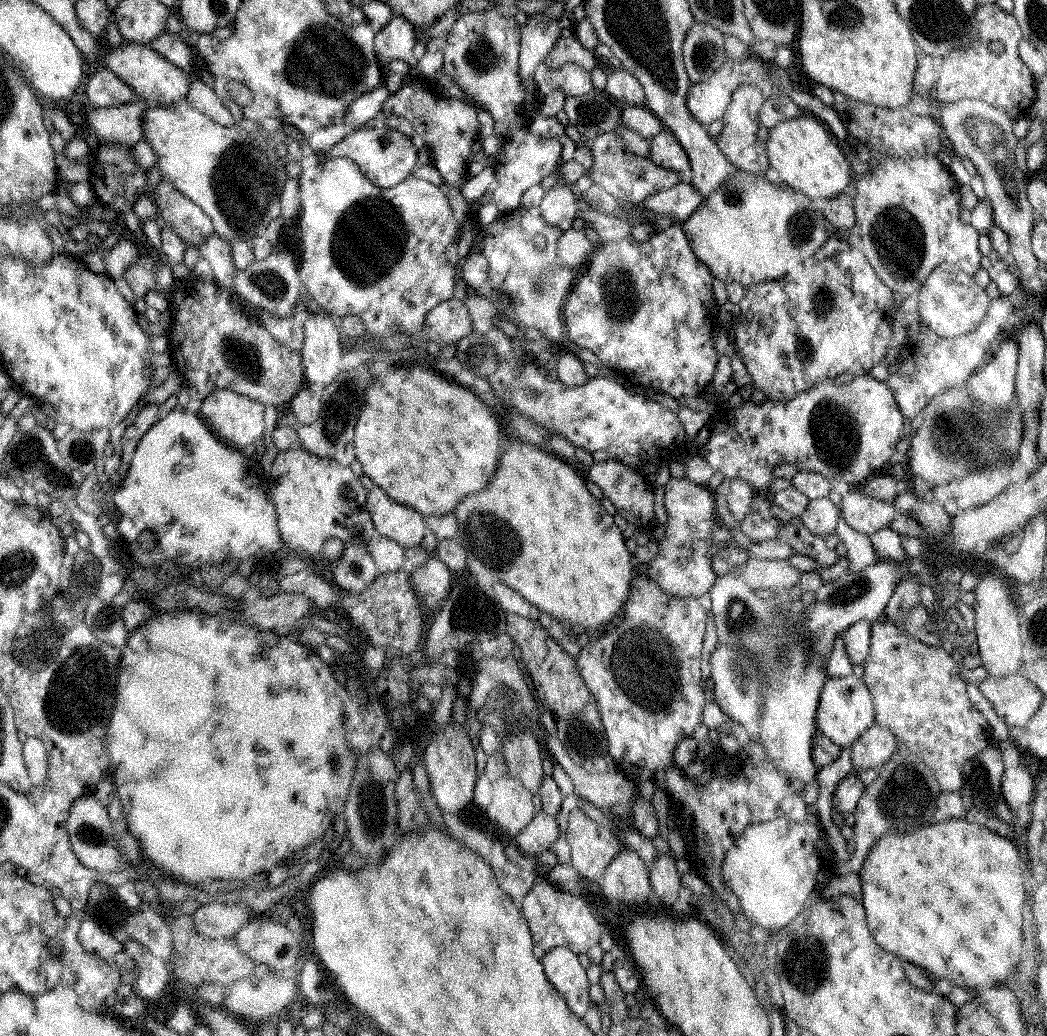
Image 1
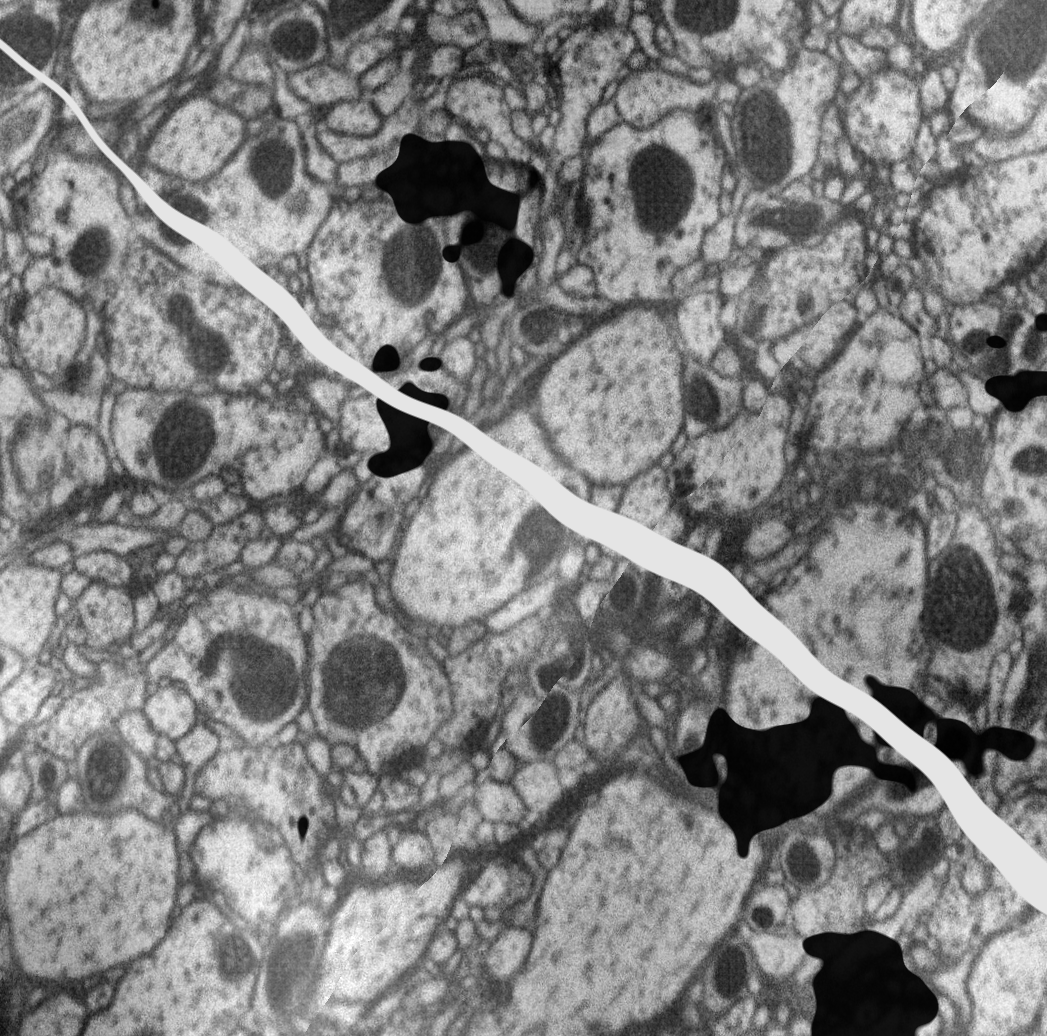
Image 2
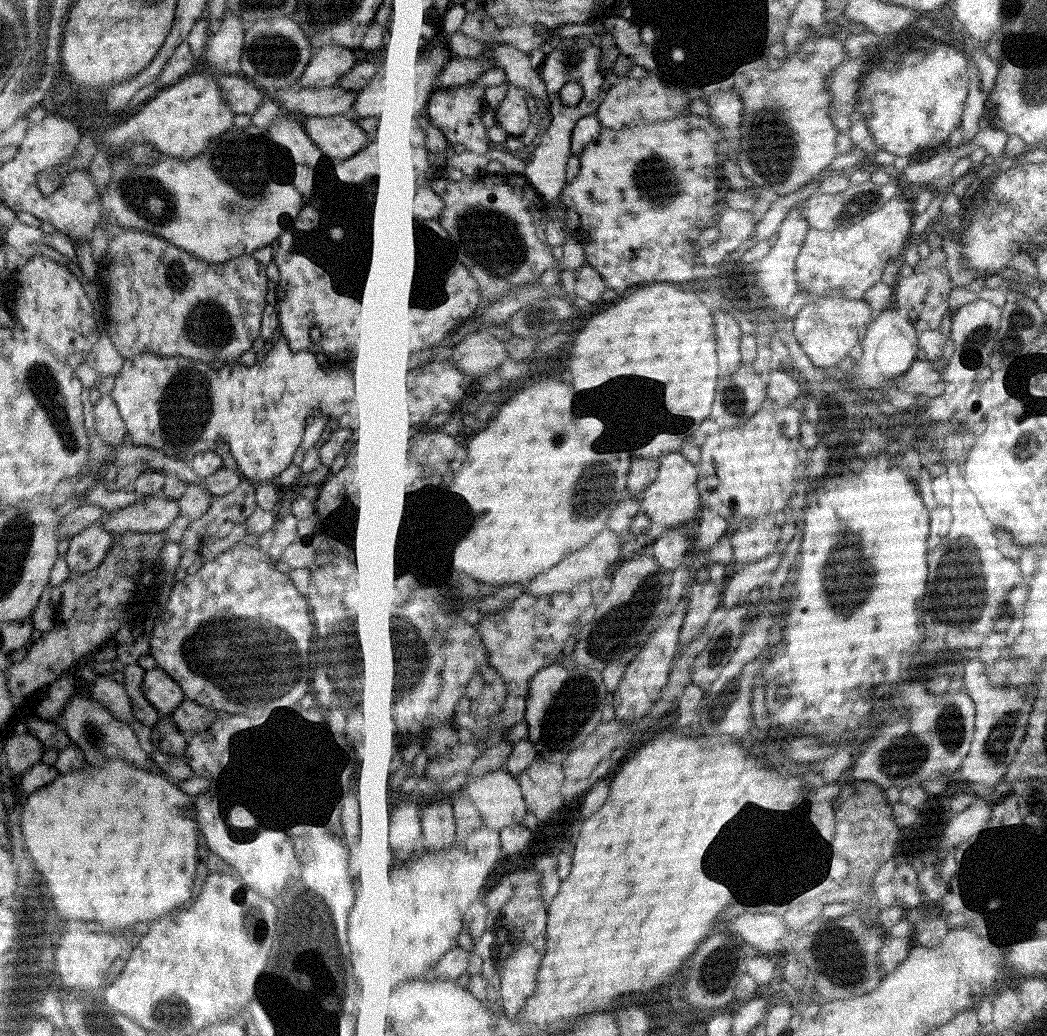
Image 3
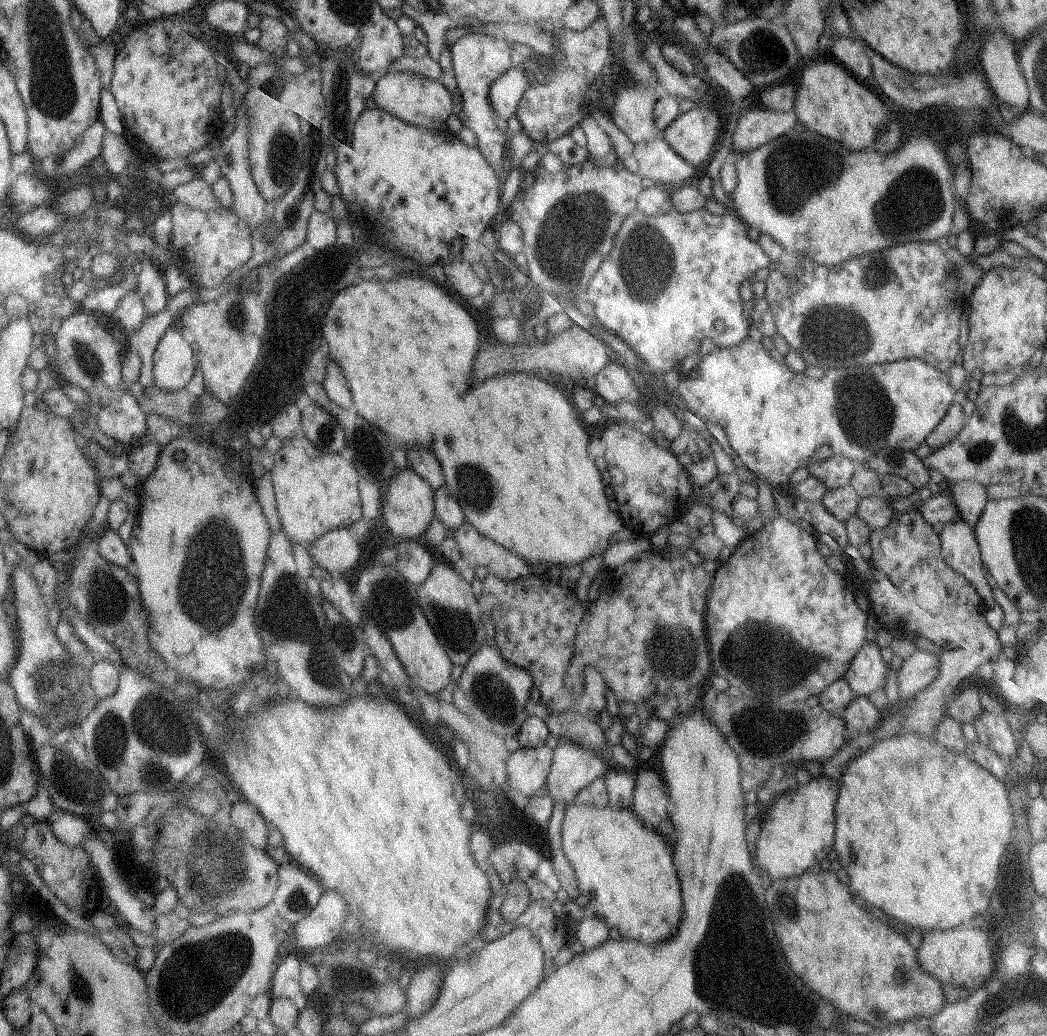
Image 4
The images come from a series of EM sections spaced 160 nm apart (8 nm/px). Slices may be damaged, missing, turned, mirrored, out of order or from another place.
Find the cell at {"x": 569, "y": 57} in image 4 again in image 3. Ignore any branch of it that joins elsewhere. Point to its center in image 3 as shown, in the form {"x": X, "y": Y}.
{"x": 513, "y": 116}

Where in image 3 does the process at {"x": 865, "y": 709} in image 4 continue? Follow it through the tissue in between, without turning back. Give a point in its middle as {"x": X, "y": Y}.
{"x": 168, "y": 739}

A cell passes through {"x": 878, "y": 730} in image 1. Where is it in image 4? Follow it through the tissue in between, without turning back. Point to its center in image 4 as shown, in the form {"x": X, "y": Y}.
{"x": 921, "y": 670}

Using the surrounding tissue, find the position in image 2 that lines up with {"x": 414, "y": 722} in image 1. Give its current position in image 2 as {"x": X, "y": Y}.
{"x": 648, "y": 708}

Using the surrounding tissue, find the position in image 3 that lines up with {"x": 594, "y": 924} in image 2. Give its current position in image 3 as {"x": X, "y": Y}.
{"x": 601, "y": 930}

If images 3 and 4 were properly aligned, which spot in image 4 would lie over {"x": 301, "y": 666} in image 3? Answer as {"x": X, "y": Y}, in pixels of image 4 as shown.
{"x": 723, "y": 658}

